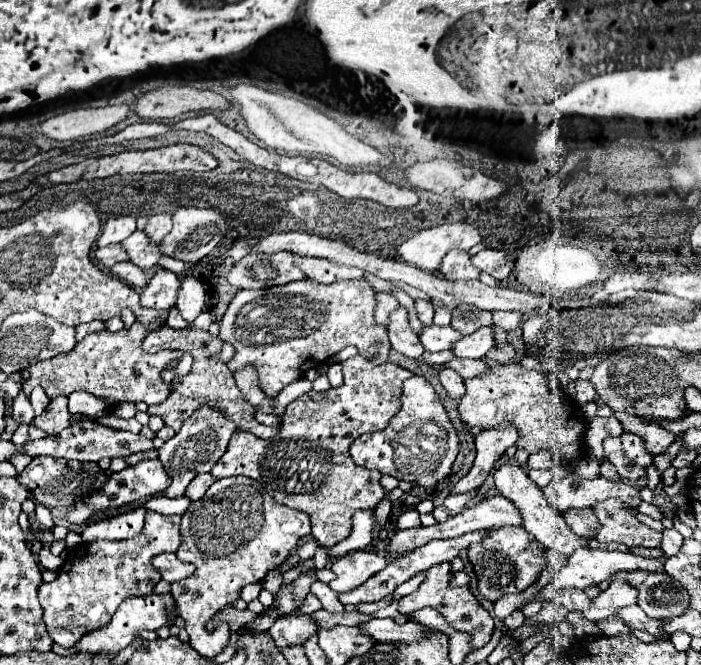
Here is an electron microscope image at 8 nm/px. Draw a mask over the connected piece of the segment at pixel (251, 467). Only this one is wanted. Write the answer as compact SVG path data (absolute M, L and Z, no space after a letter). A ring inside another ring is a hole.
M363 356L345 362L345 382L325 392L309 390L283 414L283 426L273 438L259 438L253 432L239 430L231 438L227 454L211 468L213 478L247 476L265 486L281 504L299 508L311 518L311 536L321 546L333 546L345 540L353 530L353 514L361 508L373 508L385 496L381 472L357 466L351 460L351 442L365 434L383 430L401 406L401 386L413 372L393 362L373 364Z

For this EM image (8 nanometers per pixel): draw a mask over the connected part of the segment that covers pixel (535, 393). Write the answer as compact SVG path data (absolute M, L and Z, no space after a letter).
M497 364L491 374L465 380L465 396L459 400L459 418L479 430L495 428L501 422L513 422L519 430L517 446L529 454L549 448L557 460L579 460L581 442L585 436L585 416L573 398L565 398L557 380L549 382L537 370L527 370L521 364Z

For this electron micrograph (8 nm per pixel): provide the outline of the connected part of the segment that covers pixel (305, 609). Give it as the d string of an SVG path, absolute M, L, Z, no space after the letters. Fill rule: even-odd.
M309 592L309 594L305 596L305 600L303 600L303 604L299 606L299 610L301 610L303 614L313 614L313 612L319 610L319 608L321 608L321 604L317 602L317 598L315 598L313 592Z

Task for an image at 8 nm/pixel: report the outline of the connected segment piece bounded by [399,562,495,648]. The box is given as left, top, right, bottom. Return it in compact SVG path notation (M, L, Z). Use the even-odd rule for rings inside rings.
M447 562L439 564L439 566L433 566L429 572L427 572L427 578L423 580L423 584L409 596L401 598L399 600L399 612L409 616L409 612L413 610L419 610L423 606L431 606L435 610L439 610L445 620L457 628L457 630L463 630L463 632L471 632L473 634L473 648L481 648L485 646L491 636L493 636L493 630L495 630L495 624L493 624L493 618L489 616L489 612L477 602L477 598L471 594L471 590L467 586L461 586L461 588L451 588L449 586L449 580L451 580L451 566Z

